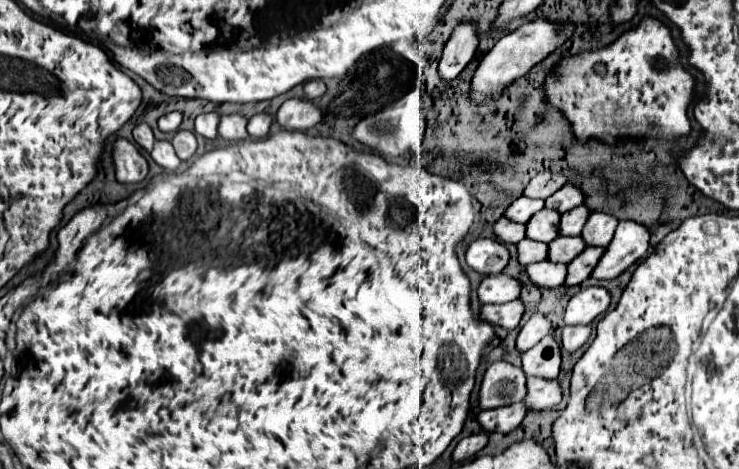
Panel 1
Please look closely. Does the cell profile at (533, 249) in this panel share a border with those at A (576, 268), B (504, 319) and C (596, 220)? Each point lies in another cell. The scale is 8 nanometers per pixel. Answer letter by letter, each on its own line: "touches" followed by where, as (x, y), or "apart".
A: apart
B: apart
C: apart

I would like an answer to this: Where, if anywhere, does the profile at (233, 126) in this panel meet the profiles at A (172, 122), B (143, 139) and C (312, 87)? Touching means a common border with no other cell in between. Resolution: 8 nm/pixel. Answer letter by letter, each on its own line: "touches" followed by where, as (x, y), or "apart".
A: apart
B: apart
C: apart

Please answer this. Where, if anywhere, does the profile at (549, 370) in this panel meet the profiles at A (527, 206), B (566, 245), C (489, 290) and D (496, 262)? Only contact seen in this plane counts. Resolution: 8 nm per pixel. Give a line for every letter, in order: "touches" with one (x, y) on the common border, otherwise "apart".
A: apart
B: apart
C: apart
D: apart

